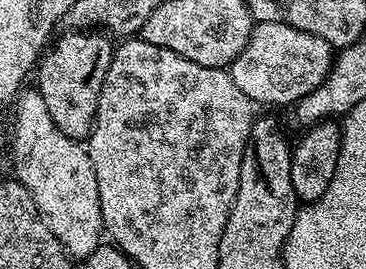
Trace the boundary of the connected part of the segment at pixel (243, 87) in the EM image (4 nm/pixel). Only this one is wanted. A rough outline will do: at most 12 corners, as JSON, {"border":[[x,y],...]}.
{"border":[[259,22],[228,69],[240,92],[290,108],[335,51],[288,23]]}

